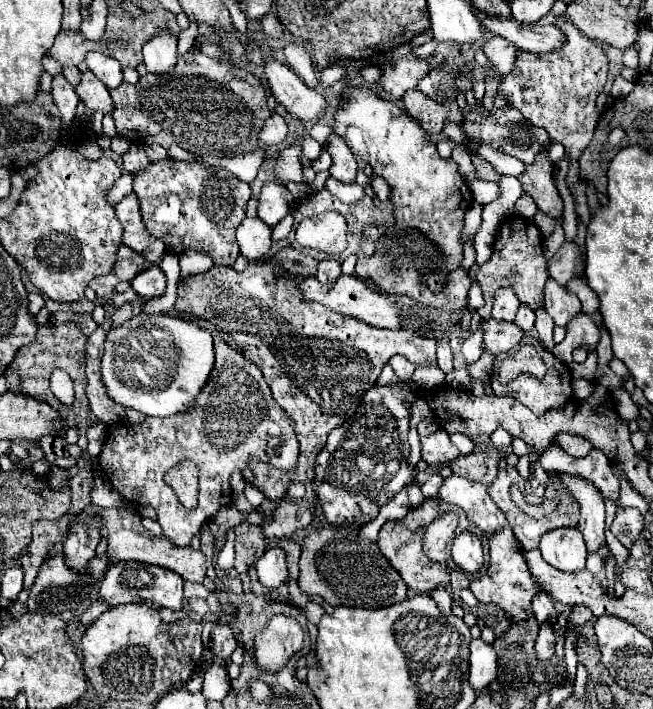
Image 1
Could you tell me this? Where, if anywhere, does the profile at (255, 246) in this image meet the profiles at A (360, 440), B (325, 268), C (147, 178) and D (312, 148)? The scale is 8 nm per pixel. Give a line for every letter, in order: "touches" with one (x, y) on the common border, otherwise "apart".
A: apart
B: apart
C: touches (235, 236)
D: apart

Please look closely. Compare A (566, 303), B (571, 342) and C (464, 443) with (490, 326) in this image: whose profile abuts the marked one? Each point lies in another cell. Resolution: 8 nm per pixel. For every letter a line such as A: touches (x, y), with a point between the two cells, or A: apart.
A: apart
B: apart
C: apart

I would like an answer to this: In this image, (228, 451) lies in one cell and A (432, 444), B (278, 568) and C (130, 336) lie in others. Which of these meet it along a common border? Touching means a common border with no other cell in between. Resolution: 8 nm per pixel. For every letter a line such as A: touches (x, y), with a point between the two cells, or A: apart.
A: apart
B: apart
C: touches (198, 390)

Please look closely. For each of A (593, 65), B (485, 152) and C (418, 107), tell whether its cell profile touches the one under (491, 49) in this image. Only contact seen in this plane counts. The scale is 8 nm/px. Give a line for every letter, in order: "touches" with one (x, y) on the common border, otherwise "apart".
A: touches (513, 65)
B: apart
C: apart

